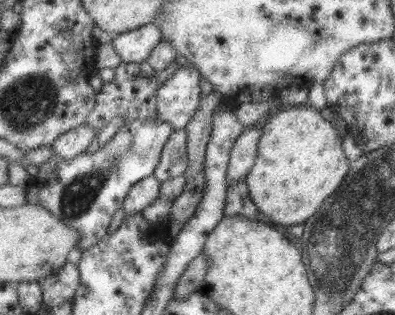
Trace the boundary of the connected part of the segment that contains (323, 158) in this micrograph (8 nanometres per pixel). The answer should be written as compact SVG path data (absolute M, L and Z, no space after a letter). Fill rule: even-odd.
M286 105L260 124L256 160L244 180L250 200L272 222L303 224L331 196L349 170L338 128L307 105Z

